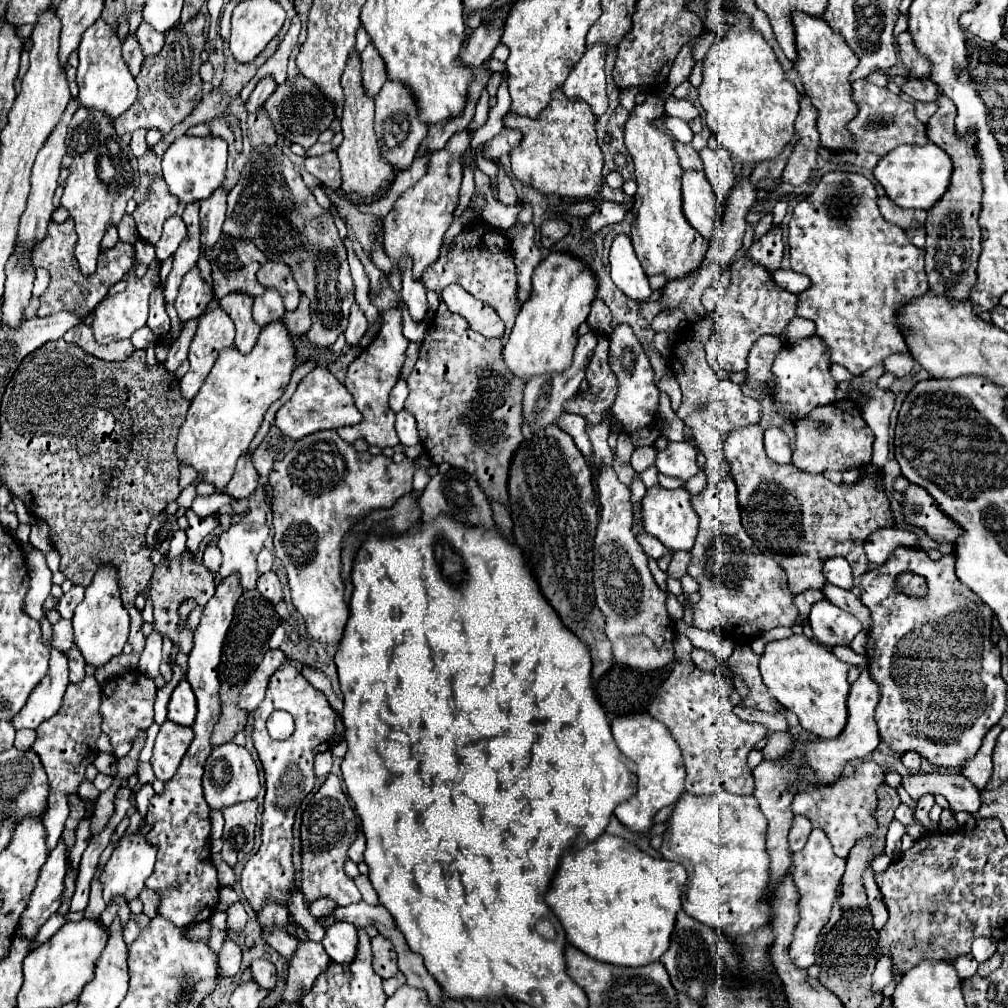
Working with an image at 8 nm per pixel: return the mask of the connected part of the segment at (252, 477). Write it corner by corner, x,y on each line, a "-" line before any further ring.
245,452
237,462
235,474
227,484
225,492
231,494
233,498
247,498
257,488
257,484
259,484
259,472
251,462
251,452

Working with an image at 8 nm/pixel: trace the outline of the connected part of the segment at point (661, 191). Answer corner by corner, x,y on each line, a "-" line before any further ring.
647,96
643,104
635,106
629,122
625,124
625,146
635,164
637,194
633,204
633,228
631,242
643,270
681,270
681,278
693,274
705,254
709,252
709,240
703,238
683,214
679,158
673,150
671,138
653,126
653,120
663,114
663,100
659,96

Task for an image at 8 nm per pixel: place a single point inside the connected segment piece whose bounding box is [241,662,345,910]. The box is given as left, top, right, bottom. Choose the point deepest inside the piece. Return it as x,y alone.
270,875

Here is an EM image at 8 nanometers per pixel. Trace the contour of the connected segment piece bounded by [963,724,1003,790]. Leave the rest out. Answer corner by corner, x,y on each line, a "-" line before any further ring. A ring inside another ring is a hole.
995,724
995,726
991,728
991,732
985,736
985,742
983,742
981,750
975,754
975,758
969,760
969,766
963,768
965,776
967,776
979,790
983,790
983,788
989,784
989,780
991,780
991,774
993,774
991,752
993,752
993,748
995,748
995,740
997,740
997,736
999,736
1001,730
1003,730
1003,728
1001,728
999,724

